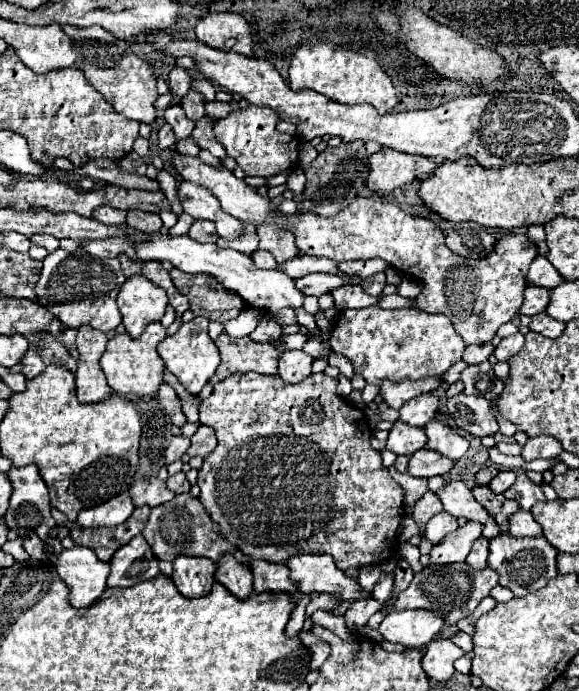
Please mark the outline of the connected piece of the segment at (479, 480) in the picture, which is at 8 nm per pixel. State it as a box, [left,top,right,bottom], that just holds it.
[476,464,498,486]

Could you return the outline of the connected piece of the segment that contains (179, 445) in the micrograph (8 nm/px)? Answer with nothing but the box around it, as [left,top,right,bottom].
[164,436,190,464]

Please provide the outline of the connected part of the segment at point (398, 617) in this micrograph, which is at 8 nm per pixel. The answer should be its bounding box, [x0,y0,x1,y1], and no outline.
[380,610,442,648]

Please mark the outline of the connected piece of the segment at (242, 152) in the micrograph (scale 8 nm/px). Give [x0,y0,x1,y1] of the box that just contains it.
[214,106,300,176]

